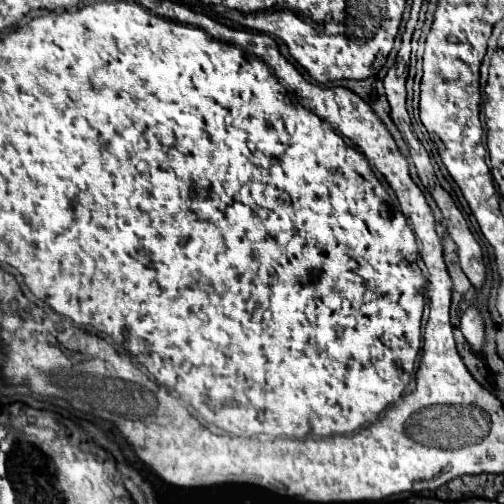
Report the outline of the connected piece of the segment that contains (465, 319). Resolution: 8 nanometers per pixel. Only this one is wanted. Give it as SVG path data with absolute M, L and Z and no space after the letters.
M469 309L461 317L461 331L463 331L465 339L469 341L471 349L475 353L479 353L483 347L483 341L485 341L485 331L483 331L483 319L481 319L477 309Z

